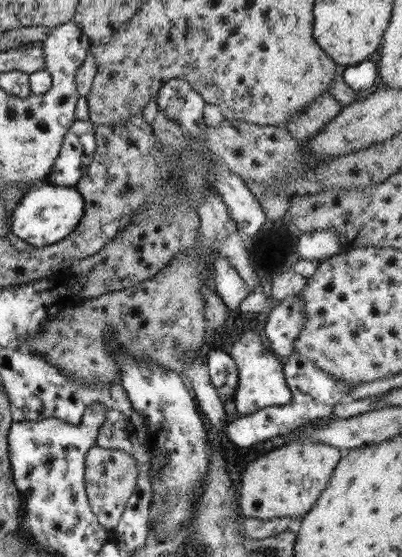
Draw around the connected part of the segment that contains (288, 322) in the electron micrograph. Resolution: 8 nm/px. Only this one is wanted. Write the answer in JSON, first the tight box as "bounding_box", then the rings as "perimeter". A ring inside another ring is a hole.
{"bounding_box":[263,295,305,358],"perimeter":[[[298,295],[279,301],[280,304],[271,313],[267,313],[263,329],[271,352],[287,358],[293,352],[291,343],[295,341],[297,333],[305,323],[302,312],[303,302]]]}

